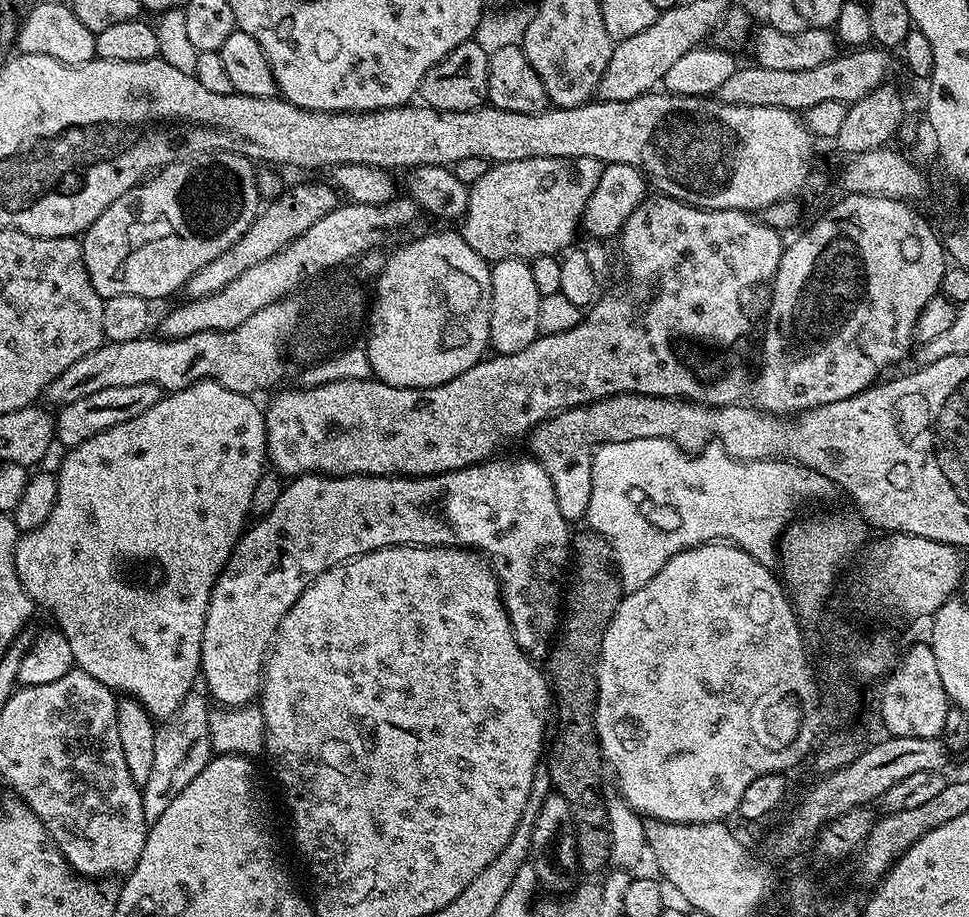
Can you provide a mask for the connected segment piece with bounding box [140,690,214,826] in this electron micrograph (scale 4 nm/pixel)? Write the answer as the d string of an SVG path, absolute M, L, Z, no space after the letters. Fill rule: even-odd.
M194 690L182 698L182 704L168 720L163 721L156 729L154 738L154 766L150 769L150 778L140 788L144 820L151 826L155 820L162 818L166 806L206 770L214 755L210 742L210 724L208 714L210 700L203 691ZM201 692L201 693L200 693Z

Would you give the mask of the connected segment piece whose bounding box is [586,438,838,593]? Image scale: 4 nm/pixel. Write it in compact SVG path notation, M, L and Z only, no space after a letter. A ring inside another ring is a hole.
M611 440L609 444L599 445L592 456L592 489L586 524L591 531L602 534L610 542L620 585L625 593L629 593L642 590L642 586L646 586L646 582L650 582L650 578L654 578L654 574L658 574L674 554L697 548L700 544L731 542L746 550L746 554L758 558L762 566L775 569L781 537L793 522L800 504L807 500L828 500L837 492L836 484L813 468L783 458L733 458L729 449L720 442L707 444L693 454L683 452L669 440Z

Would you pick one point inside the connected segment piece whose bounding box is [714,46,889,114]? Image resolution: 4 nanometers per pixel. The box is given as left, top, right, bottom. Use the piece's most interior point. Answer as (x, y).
(849, 76)

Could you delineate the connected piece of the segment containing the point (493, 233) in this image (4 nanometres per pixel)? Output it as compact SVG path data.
M526 158L525 160L511 160L510 162L493 163L487 170L486 174L482 174L482 178L478 178L478 182L474 182L468 189L468 205L464 211L462 219L458 224L458 231L464 240L470 246L470 250L474 250L483 260L495 262L498 260L526 260L533 261L536 256L550 255L556 256L565 250L573 247L572 239L579 233L582 228L584 219L584 208L588 205L590 194L594 194L594 190L598 186L598 178L602 178L604 173L604 161L595 160L594 158Z

